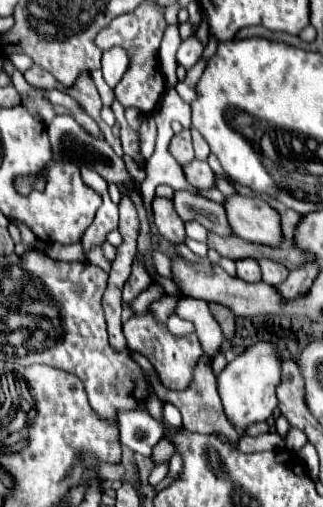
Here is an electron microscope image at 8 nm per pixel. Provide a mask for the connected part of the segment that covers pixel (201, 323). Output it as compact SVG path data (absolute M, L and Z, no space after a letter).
M183 296L177 304L175 314L183 320L189 320L195 326L195 334L205 348L205 356L213 358L217 354L219 346L223 344L223 332L209 310L209 302Z

